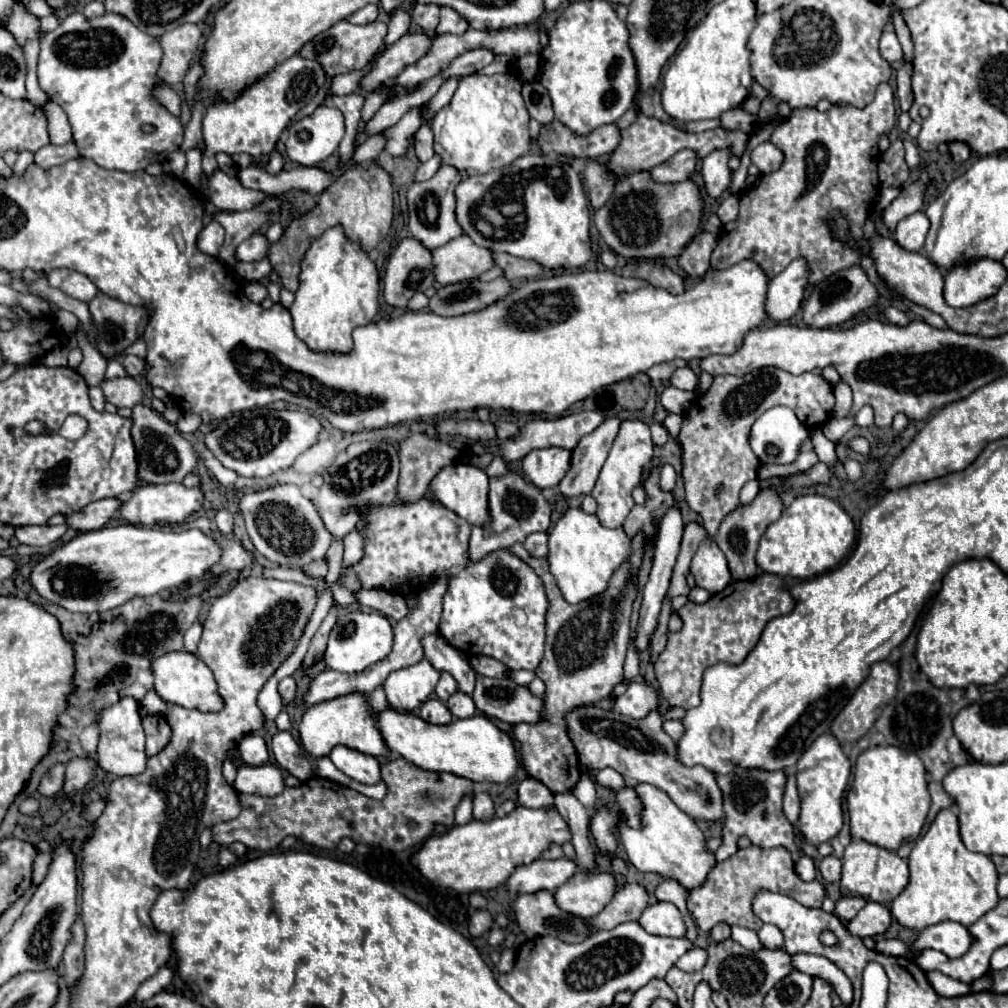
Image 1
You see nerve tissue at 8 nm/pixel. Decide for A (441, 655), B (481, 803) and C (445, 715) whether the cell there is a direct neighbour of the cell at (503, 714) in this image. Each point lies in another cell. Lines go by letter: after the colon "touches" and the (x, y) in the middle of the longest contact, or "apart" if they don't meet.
A: touches (474, 685)
B: apart
C: apart

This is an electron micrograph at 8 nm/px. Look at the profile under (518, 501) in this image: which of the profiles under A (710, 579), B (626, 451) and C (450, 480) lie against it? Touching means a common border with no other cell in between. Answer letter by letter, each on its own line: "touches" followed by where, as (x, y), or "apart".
A: apart
B: apart
C: touches (487, 507)

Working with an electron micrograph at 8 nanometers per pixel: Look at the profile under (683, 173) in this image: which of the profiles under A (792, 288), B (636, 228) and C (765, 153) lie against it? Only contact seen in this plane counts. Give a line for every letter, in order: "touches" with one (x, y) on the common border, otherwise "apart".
A: apart
B: touches (665, 182)
C: apart

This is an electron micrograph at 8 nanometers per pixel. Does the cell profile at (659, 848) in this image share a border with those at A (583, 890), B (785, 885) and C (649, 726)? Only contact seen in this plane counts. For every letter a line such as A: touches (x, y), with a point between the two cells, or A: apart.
A: apart
B: touches (705, 878)
C: touches (668, 796)

